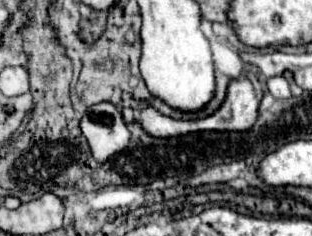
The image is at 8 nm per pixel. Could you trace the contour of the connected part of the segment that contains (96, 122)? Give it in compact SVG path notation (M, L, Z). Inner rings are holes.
M113 103L91 105L81 119L81 131L99 163L105 163L111 155L123 151L131 139L131 131Z

